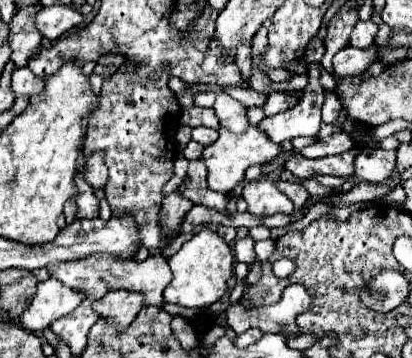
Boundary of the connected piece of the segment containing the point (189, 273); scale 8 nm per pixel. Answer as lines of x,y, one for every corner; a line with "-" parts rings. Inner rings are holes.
203,228
189,242
181,246
177,254
169,258
169,266
173,270
173,282
165,288
165,302
179,304
183,308
207,308
217,302
229,288
227,280
233,276
233,250
229,244
213,230

